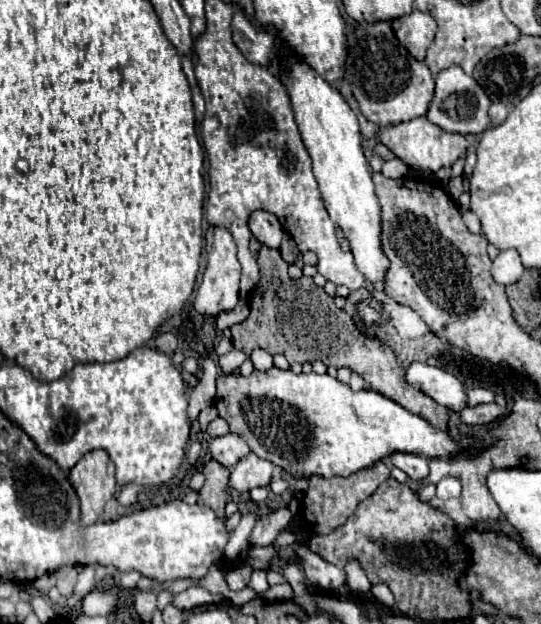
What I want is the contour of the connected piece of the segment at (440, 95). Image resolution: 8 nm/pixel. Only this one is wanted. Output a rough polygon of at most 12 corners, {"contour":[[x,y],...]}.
{"contour":[[460,66],[442,70],[426,118],[480,134],[490,100]]}

